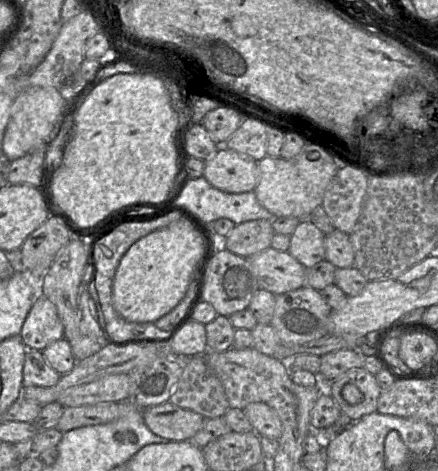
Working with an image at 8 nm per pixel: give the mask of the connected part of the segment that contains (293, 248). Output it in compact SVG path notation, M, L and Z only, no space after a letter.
M302 219L291 235L288 252L305 267L325 259L325 234L310 220Z

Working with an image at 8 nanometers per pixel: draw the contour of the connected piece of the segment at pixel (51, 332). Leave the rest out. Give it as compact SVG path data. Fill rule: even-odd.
M38 293L20 331L27 348L42 351L50 343L64 337L64 326L56 306Z

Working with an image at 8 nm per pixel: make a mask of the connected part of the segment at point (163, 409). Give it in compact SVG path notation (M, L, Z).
M169 401L142 409L146 426L169 441L190 440L204 425L206 418Z

